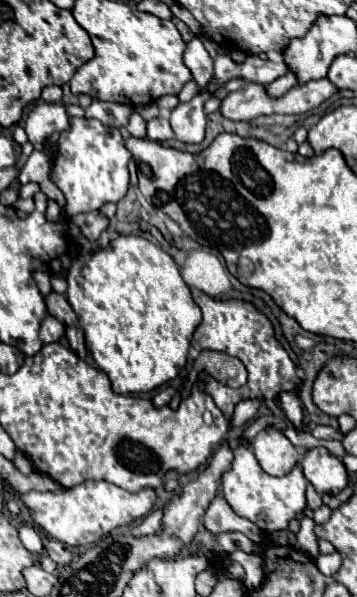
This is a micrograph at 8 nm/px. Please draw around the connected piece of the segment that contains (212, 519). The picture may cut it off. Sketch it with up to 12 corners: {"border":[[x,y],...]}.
{"border":[[222,495],[212,499],[202,523],[212,535],[242,531],[254,543],[262,529],[238,517]]}

